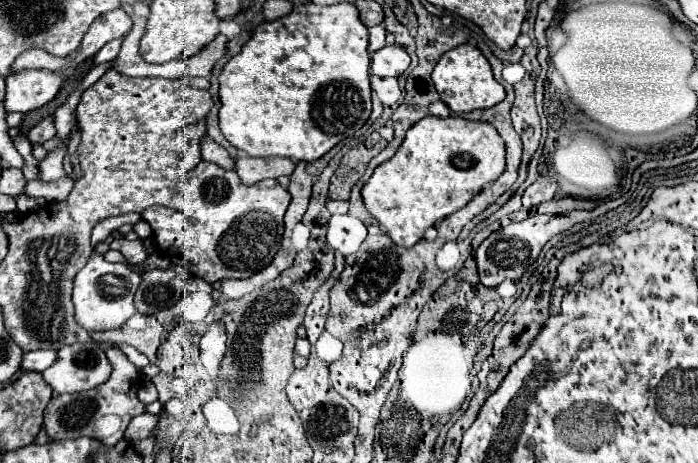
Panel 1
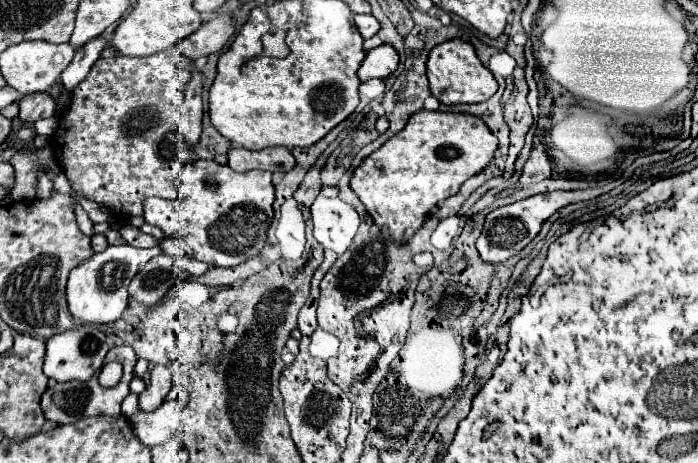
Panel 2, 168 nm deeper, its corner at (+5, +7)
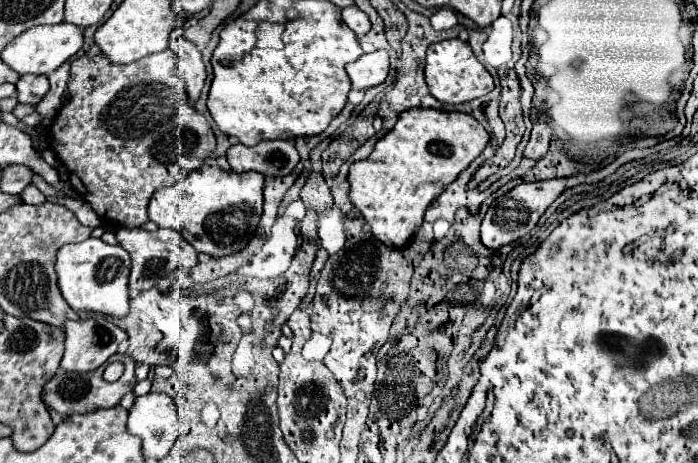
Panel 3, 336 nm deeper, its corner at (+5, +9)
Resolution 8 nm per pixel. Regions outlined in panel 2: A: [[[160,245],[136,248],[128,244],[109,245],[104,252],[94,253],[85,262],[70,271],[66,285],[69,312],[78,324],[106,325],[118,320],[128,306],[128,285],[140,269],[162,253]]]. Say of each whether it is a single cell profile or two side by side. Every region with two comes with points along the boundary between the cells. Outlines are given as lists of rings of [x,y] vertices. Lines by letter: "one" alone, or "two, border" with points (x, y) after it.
A: one

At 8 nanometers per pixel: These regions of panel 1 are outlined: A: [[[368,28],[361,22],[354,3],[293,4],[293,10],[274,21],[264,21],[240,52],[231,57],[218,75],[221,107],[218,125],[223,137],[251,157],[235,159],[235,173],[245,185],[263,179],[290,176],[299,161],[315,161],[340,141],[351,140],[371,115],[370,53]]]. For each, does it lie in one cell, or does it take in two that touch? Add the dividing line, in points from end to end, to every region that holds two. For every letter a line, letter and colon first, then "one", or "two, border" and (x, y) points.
A: two, border (251, 157), (287, 156), (295, 164)

